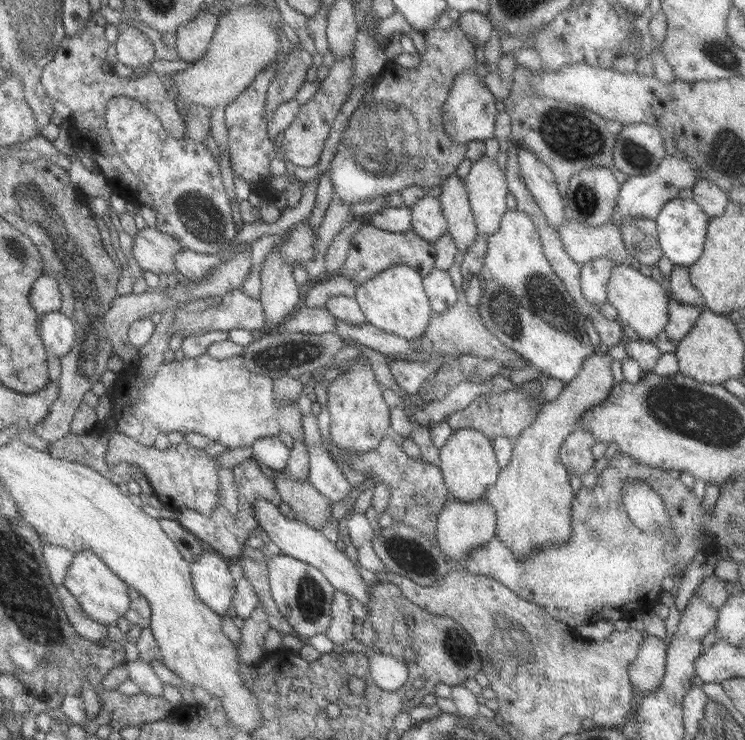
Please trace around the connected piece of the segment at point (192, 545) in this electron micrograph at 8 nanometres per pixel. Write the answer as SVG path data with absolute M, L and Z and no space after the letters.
M163 514L161 517L162 527L170 535L171 540L178 545L179 552L182 552L184 559L190 562L197 562L201 554L208 549L207 546L195 535L191 534L176 517L168 517Z

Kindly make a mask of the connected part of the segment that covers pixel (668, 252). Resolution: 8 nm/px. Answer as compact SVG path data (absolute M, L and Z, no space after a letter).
M677 196L663 204L654 220L662 255L673 265L691 266L701 256L708 220L709 217L691 199Z

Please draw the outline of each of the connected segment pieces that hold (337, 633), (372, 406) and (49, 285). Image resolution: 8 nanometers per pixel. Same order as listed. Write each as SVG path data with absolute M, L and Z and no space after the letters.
M337 591L334 596L334 604L332 605L332 623L327 629L327 636L335 642L335 644L343 644L352 638L357 639L354 634L356 626L360 623L353 615L351 610L351 598L347 593Z
M355 358L356 364L346 371L328 388L328 403L326 410L329 412L330 438L341 450L349 453L367 453L373 451L390 423L390 414L382 399L381 390L377 380L373 378L369 366L363 365Z
M43 274L31 291L31 304L41 315L61 310L63 307L63 292L55 274Z

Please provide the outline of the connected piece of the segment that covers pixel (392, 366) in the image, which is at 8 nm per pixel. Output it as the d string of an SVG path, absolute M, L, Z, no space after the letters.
M400 359L391 360L388 364L391 375L393 375L393 380L395 384L403 391L403 393L408 393L409 395L415 395L417 389L422 387L428 378L430 378L440 366L440 360L429 360L428 362L405 362Z

